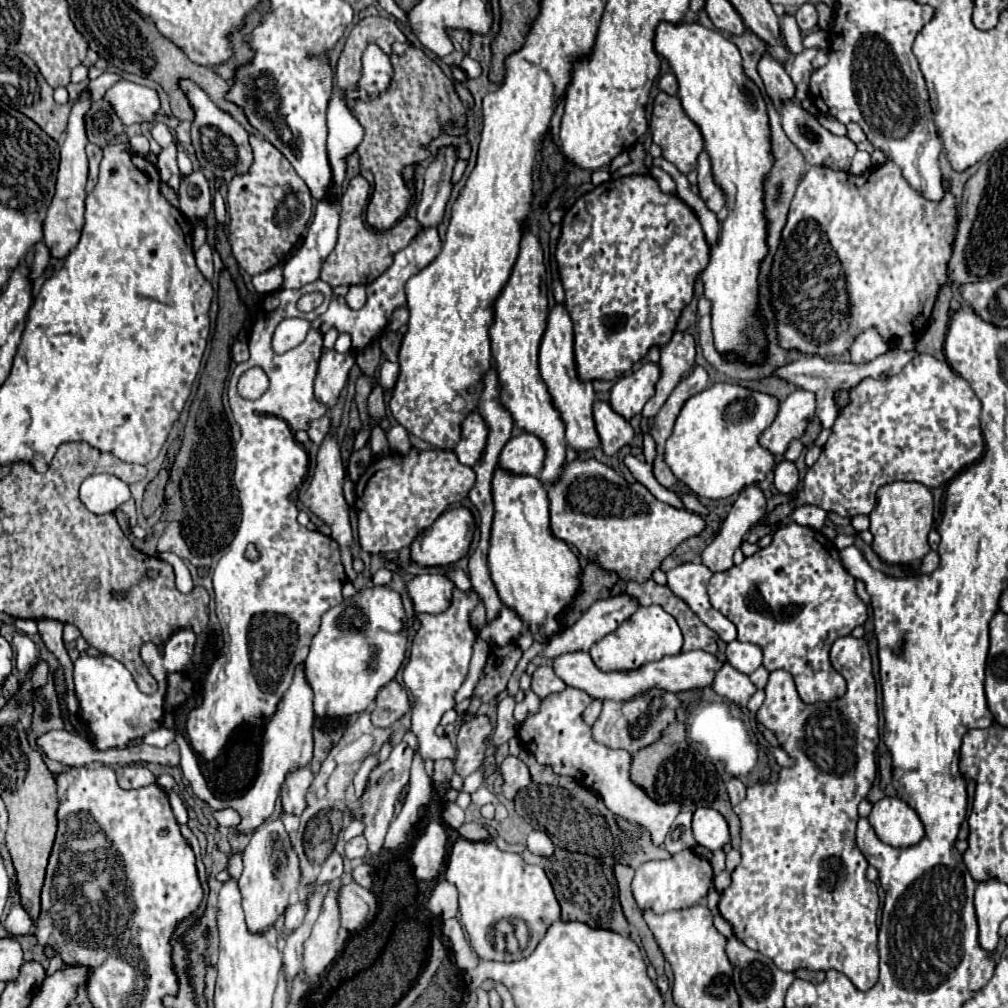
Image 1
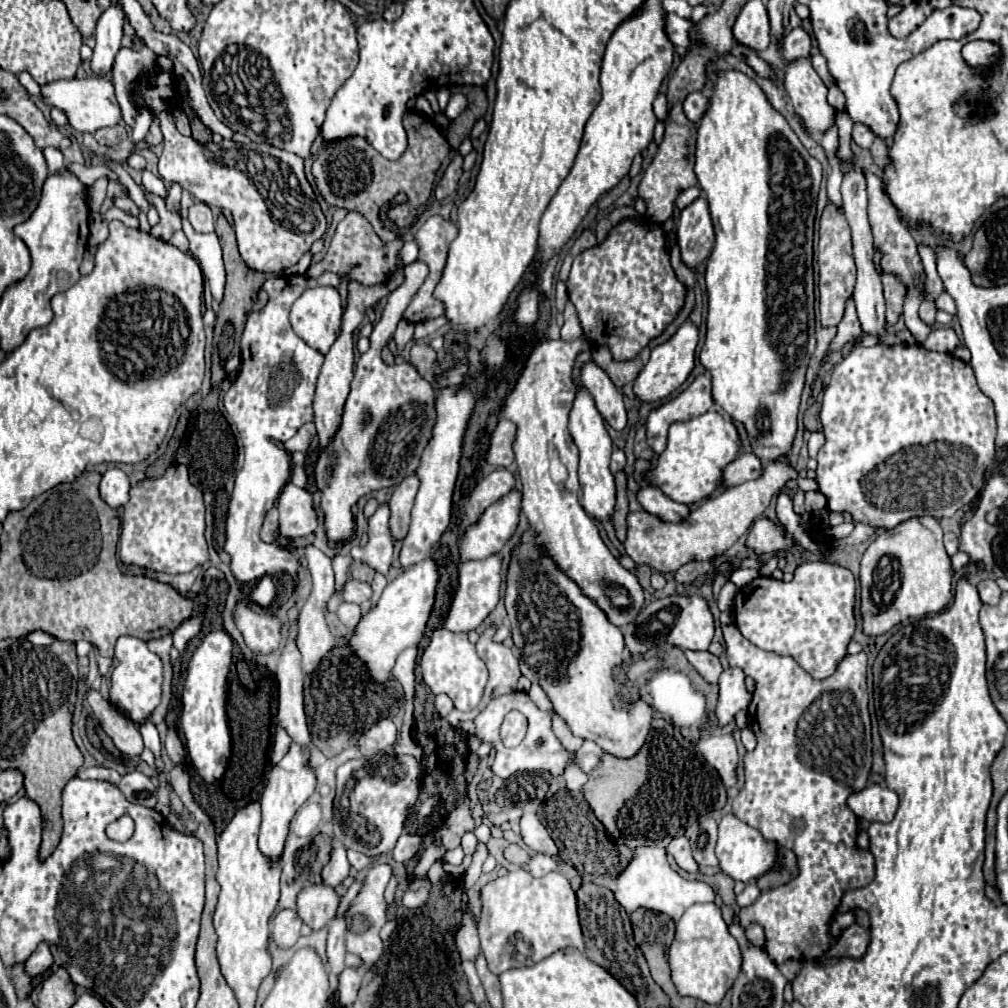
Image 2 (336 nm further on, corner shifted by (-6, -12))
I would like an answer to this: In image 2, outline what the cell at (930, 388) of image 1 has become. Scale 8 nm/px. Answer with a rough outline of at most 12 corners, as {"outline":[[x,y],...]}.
{"outline":[[857,345],[823,391],[829,511],[953,517],[993,465],[969,363]]}

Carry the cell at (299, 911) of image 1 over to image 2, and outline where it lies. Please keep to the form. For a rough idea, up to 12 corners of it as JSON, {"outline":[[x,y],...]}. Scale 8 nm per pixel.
{"outline":[[283,909],[271,921],[271,937],[289,949],[301,937],[297,911]]}

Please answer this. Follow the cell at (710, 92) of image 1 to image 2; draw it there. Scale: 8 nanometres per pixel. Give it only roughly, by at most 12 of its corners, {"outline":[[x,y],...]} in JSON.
{"outline":[[723,71],[695,175],[715,245],[699,353],[761,461],[815,351],[823,177]]}

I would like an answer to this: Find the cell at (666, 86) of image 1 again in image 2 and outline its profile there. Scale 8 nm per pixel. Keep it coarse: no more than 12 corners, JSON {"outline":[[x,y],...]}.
{"outline":[[695,91],[685,99],[687,119],[697,123],[709,109],[709,97]]}

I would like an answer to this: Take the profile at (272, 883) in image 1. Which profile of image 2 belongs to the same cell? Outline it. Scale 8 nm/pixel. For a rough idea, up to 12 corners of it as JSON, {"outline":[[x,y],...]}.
{"outline":[[291,743],[261,795],[259,849],[281,859],[289,821],[315,791],[309,749]]}

